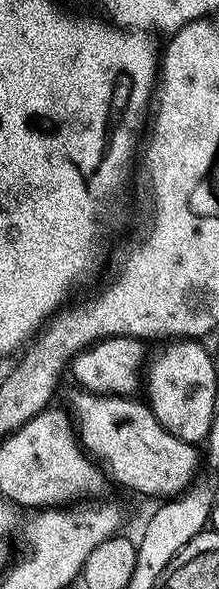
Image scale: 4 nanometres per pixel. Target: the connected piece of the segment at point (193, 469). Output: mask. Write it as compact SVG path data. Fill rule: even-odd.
M75 390L70 399L69 410L76 424L78 442L101 466L111 480L114 479L122 487L131 487L142 495L164 495L162 497L177 497L181 495L199 474L199 448L192 443L180 441L150 411L145 402L137 403L137 398L120 395L94 395L90 391Z

